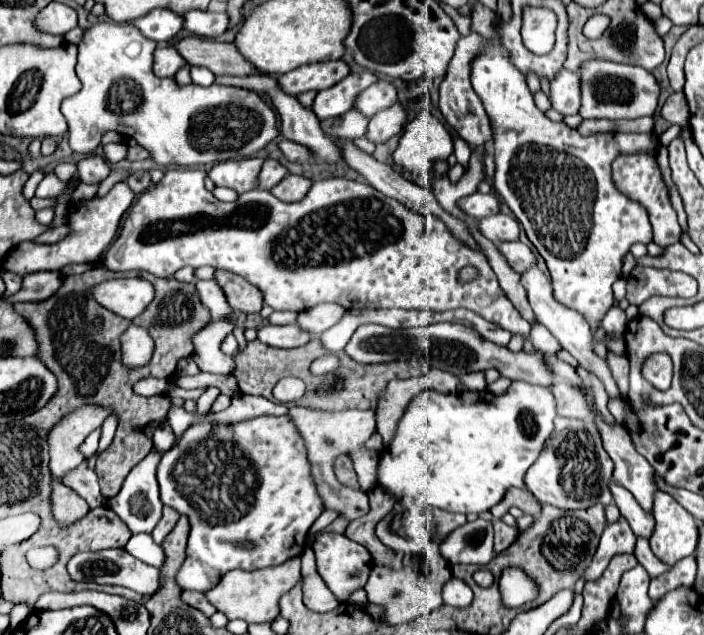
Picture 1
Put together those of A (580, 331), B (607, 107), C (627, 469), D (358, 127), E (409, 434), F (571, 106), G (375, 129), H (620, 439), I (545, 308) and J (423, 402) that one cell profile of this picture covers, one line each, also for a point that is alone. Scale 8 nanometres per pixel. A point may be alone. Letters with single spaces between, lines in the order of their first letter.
A I
B
C H
D
E J
F
G

